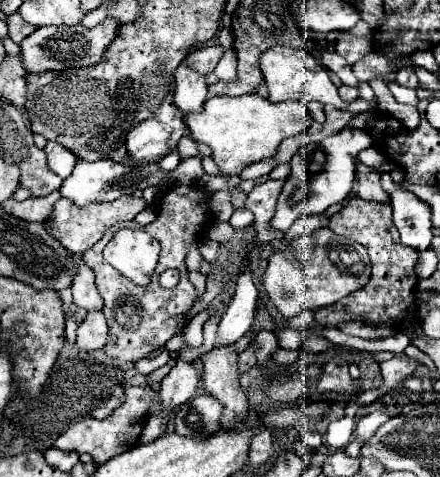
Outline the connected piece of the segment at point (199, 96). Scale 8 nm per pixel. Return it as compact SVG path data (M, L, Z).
M182 63L176 73L176 93L174 93L174 103L182 113L192 113L200 111L202 103L206 101L208 85L204 75L194 73L194 69L188 69L186 63Z

